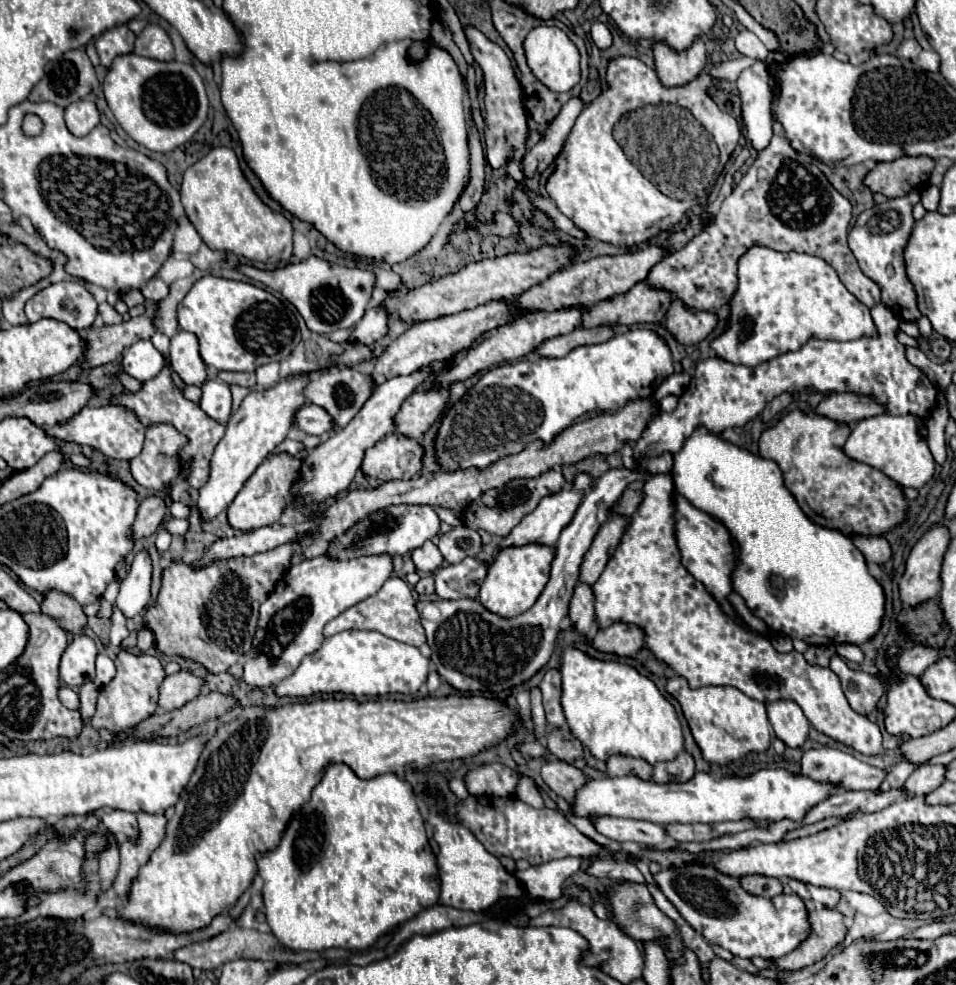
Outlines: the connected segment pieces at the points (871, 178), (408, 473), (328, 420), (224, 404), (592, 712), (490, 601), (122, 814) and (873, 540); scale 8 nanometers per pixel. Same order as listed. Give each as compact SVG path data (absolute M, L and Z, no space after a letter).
M920 155L920 157L902 157L890 163L878 163L876 169L872 169L864 183L874 191L882 193L886 197L904 197L906 189L904 183L908 183L910 189L918 189L926 183L928 175L934 169L934 159Z
M394 431L366 451L362 473L380 481L414 479L422 471L422 457L424 447L416 439Z
M306 403L296 419L294 419L294 425L304 429L308 435L324 435L328 431L334 429L334 419L328 415L326 409L318 407L318 405L312 405L312 403Z
M204 381L202 385L202 399L200 399L202 411L206 411L212 419L218 419L220 423L226 423L232 409L232 395L230 387L226 383L212 383Z
M568 645L562 657L560 671L562 671L562 707L566 723L574 731L574 735L582 739L584 747L588 747L596 759L606 761L610 755L620 753L630 757L642 757L654 765L662 759L674 759L674 755L678 755L678 751L684 749L680 721L676 717L672 703L660 693L660 689L650 677L642 675L632 665L620 661L594 659L584 651L580 651L576 645Z
M526 543L520 547L514 545L498 551L482 583L482 589L478 595L480 603L502 617L514 617L514 615L520 615L522 611L528 611L548 583L552 559L554 559L554 549L540 543Z
M112 809L108 813L102 813L102 825L112 833L120 833L130 839L134 839L138 833L136 815L128 813L128 811L120 811L120 809Z
M854 537L854 545L862 551L868 563L886 563L892 557L890 543L884 537Z

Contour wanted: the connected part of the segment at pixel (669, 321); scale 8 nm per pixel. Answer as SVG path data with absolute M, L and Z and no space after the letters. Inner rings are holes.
M674 299L670 305L670 311L666 315L666 327L668 331L684 345L700 343L706 339L718 323L718 315L710 311L698 311L692 307L686 307L684 301Z

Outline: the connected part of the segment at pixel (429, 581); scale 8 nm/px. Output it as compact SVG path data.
M422 575L422 579L416 585L418 595L430 595L434 593L434 577L432 575Z

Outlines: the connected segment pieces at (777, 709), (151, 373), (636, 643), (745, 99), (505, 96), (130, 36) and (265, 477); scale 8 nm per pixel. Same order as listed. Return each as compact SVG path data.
M780 699L780 701L768 703L766 709L768 709L768 719L774 727L774 733L788 747L800 747L806 741L810 721L806 719L798 703L790 699Z
M136 341L124 351L122 367L130 377L136 377L138 381L148 381L160 373L162 355L150 341Z
M612 623L600 629L594 637L594 647L604 653L616 653L622 657L634 657L644 645L644 629L630 623Z
M744 69L736 83L742 99L742 121L746 135L752 141L752 147L762 151L762 147L770 143L772 135L770 87L766 83L766 69Z
M480 31L470 33L468 37L470 51L484 71L484 87L486 87L486 157L492 169L500 169L506 165L506 157L512 157L516 161L524 155L524 143L528 137L528 125L526 125L526 109L522 103L522 87L514 75L514 67L500 45L492 43L486 35Z
M118 25L114 29L108 29L104 31L98 39L96 39L96 51L100 55L100 61L102 65L108 69L112 59L116 55L122 55L122 53L132 53L132 47L134 47L134 33L126 27L126 25Z
M276 453L268 455L264 463L254 471L254 475L244 483L240 493L234 497L234 501L228 507L228 521L234 529L240 531L252 531L266 525L278 523L284 507L294 499L290 493L292 483L300 481L300 467L302 459L290 455L290 453Z

